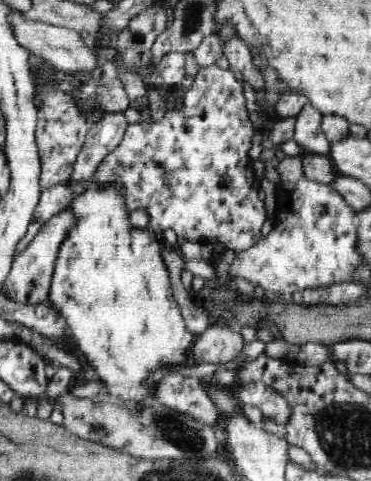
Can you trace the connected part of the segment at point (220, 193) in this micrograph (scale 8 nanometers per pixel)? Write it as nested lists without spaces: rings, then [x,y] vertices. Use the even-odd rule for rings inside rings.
[[[216,65],[206,66],[200,69],[200,71],[195,75],[193,84],[191,88],[185,93],[185,96],[179,100],[179,104],[176,107],[177,113],[170,110],[166,110],[166,114],[158,121],[143,121],[141,123],[134,123],[127,125],[125,129],[122,141],[109,153],[106,155],[102,162],[96,167],[96,171],[88,177],[88,179],[80,179],[78,183],[73,183],[69,178],[66,183],[58,183],[50,189],[44,190],[41,194],[40,204],[36,211],[34,211],[34,219],[38,222],[46,223],[52,215],[60,213],[60,211],[67,209],[73,205],[73,202],[85,195],[91,188],[102,188],[102,190],[108,190],[112,188],[112,184],[118,184],[118,190],[122,192],[124,196],[124,208],[128,212],[136,210],[144,210],[150,217],[150,223],[148,230],[155,233],[157,236],[162,236],[164,231],[172,229],[176,231],[178,236],[184,237],[190,243],[202,243],[209,242],[212,243],[218,240],[222,247],[225,247],[225,251],[232,250],[234,253],[240,253],[247,247],[258,243],[258,239],[262,239],[262,227],[265,221],[268,219],[266,212],[265,202],[258,197],[258,192],[261,187],[260,180],[254,179],[254,173],[250,171],[250,165],[252,161],[249,157],[248,151],[250,147],[254,145],[254,137],[256,137],[256,129],[252,126],[252,119],[250,119],[250,113],[248,109],[248,103],[246,103],[246,97],[242,94],[244,93],[243,81],[238,77],[238,74],[234,73],[232,70],[222,69]]]

